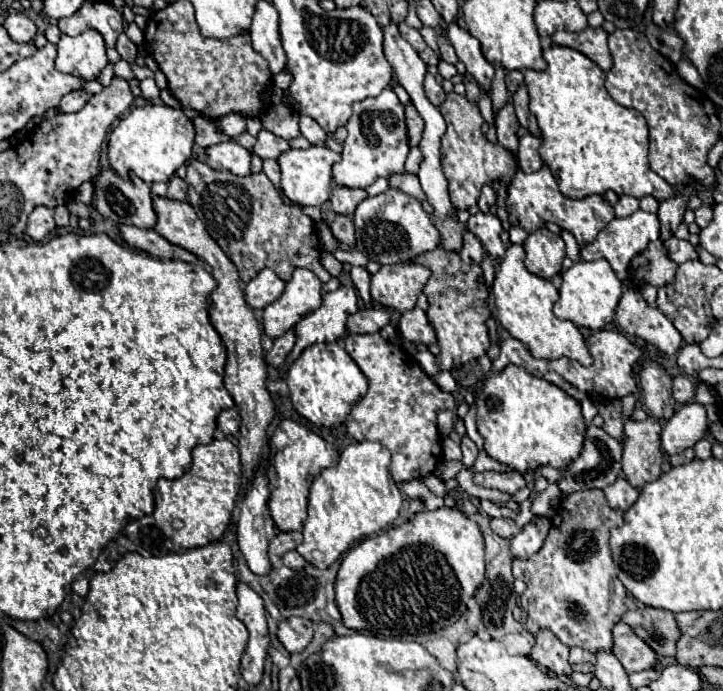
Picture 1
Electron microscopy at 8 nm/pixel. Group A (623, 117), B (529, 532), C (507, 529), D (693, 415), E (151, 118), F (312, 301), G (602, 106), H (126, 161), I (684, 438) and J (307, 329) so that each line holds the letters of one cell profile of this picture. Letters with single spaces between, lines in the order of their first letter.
A G
B
C
D I
E H
F
J

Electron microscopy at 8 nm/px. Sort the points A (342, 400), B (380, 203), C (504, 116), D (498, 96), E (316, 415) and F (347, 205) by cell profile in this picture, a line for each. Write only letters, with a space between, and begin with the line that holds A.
A E
B
C
D
F

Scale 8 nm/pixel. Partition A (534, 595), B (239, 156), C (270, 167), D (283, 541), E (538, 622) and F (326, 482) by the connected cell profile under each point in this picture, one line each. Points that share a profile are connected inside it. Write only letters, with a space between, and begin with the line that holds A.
A E
B
C
D
F

